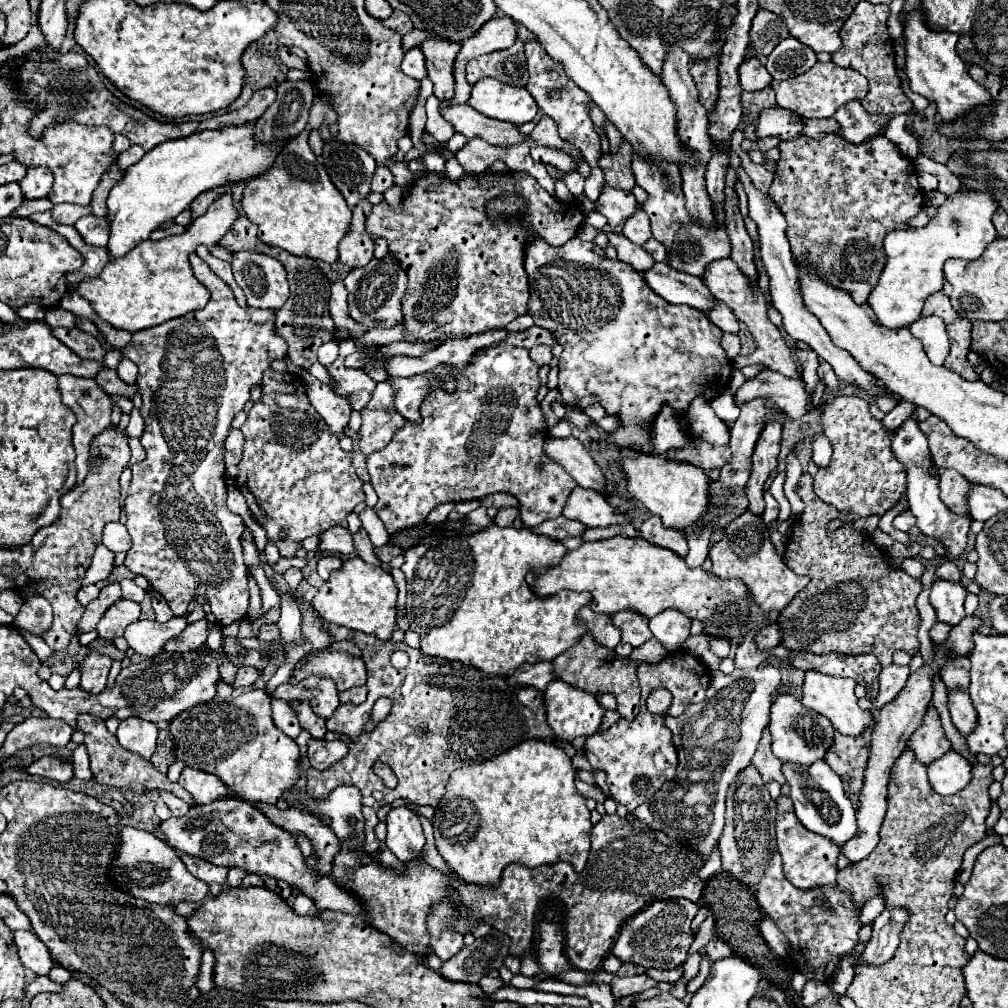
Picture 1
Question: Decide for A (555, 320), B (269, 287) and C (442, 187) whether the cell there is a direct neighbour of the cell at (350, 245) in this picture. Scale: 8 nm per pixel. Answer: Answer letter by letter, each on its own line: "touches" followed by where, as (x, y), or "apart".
A: apart
B: apart
C: touches (364, 225)

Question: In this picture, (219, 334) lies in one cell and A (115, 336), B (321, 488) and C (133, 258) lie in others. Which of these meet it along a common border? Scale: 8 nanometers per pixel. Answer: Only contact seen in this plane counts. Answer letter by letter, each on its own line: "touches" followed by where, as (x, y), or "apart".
A: touches (127, 342)
B: touches (263, 374)
C: touches (199, 283)

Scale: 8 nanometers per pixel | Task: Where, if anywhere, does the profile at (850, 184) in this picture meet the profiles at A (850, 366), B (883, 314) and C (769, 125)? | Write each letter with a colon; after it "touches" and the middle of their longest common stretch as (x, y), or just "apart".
A: touches (786, 227)
B: touches (886, 259)
C: touches (791, 137)

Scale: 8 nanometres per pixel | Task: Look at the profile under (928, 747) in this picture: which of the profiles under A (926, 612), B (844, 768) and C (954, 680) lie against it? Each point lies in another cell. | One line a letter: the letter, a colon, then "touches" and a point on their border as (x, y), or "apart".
A: touches (940, 723)
B: apart
C: apart

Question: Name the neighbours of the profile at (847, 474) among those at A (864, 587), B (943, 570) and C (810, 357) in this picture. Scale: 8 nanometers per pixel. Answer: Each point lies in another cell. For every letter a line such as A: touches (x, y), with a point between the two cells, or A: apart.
A: touches (826, 503)
B: apart
C: touches (814, 387)

